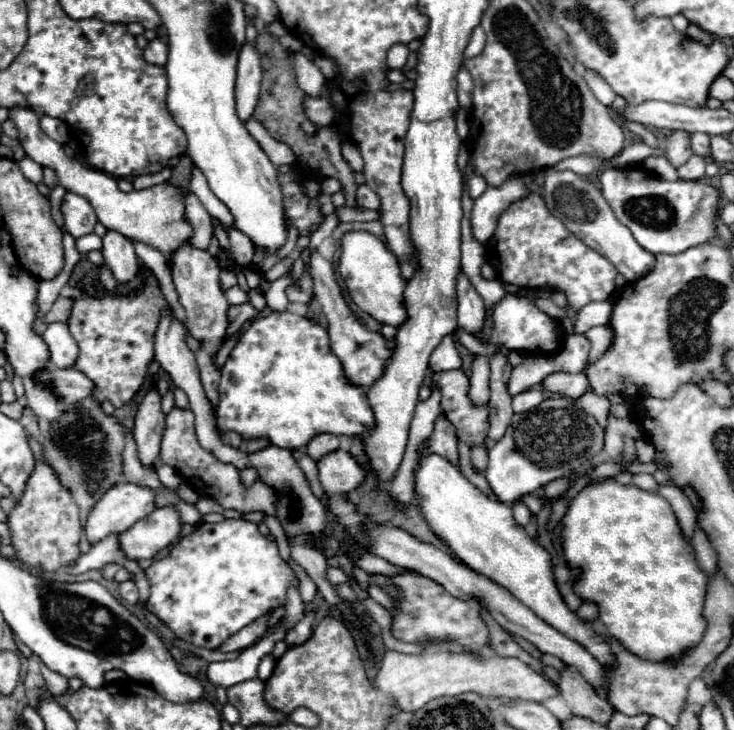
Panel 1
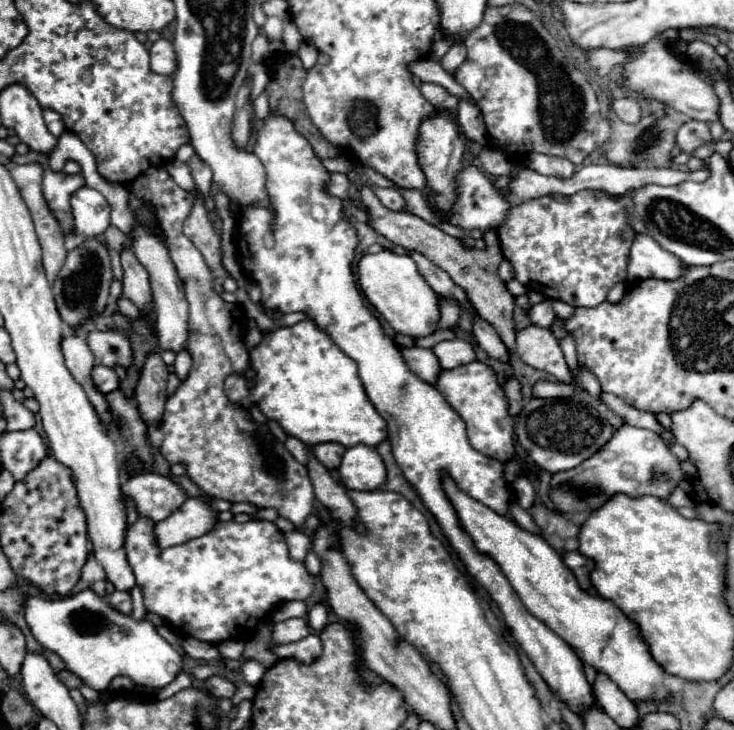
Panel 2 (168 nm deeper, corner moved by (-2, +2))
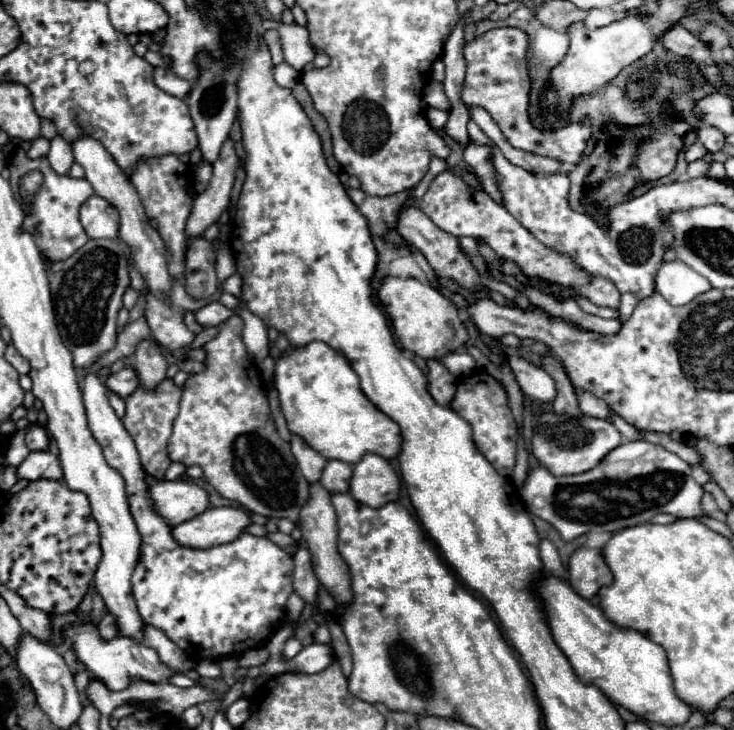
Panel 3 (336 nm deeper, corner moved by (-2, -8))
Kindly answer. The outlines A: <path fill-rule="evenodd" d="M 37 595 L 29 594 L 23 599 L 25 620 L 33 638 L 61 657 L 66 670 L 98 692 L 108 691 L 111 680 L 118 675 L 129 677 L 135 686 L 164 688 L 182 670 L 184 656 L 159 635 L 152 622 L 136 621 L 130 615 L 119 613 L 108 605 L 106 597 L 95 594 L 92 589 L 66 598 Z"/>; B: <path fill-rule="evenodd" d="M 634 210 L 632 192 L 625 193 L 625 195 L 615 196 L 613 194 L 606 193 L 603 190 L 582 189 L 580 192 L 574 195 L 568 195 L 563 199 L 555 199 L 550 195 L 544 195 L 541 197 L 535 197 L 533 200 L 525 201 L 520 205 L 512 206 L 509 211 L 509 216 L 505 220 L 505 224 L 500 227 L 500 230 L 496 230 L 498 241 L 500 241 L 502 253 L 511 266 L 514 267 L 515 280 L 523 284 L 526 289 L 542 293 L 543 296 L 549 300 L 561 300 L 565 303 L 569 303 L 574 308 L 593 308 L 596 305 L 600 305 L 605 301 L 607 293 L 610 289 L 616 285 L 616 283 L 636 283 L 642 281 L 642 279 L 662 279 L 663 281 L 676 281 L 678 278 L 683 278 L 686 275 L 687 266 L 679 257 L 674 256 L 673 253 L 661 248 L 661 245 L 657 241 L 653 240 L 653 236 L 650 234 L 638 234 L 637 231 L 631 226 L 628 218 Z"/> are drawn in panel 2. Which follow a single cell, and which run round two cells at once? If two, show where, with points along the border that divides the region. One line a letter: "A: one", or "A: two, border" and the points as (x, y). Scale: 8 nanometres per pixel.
A: one
B: two, border (637, 233), (633, 237), (629, 250), (625, 278), (627, 282)

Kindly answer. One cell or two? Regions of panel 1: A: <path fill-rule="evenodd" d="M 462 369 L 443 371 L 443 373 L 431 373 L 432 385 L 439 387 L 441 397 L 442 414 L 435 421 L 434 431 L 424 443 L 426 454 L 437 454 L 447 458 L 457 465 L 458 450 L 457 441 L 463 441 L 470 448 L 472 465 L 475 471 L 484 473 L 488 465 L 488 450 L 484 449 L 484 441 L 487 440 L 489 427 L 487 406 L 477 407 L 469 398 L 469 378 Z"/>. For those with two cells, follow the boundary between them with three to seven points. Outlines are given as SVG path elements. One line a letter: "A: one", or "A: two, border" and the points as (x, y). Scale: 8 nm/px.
A: two, border (443, 414), (455, 429), (458, 438)

